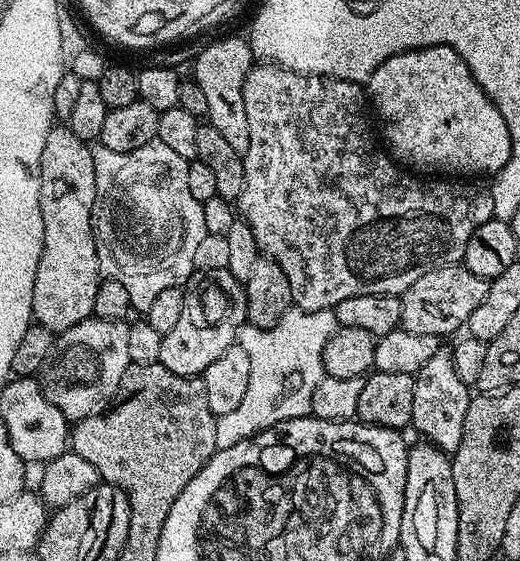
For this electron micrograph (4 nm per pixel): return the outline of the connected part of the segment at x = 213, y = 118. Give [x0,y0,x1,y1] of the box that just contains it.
[192,37,254,156]

